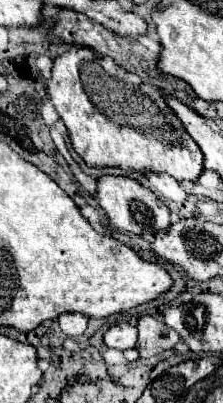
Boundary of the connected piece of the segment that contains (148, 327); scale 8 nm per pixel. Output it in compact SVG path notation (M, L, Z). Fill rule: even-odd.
M153 315L139 317L137 329L139 329L139 339L135 349L139 351L141 357L153 357L165 349L175 347L175 343L179 341L179 335Z

